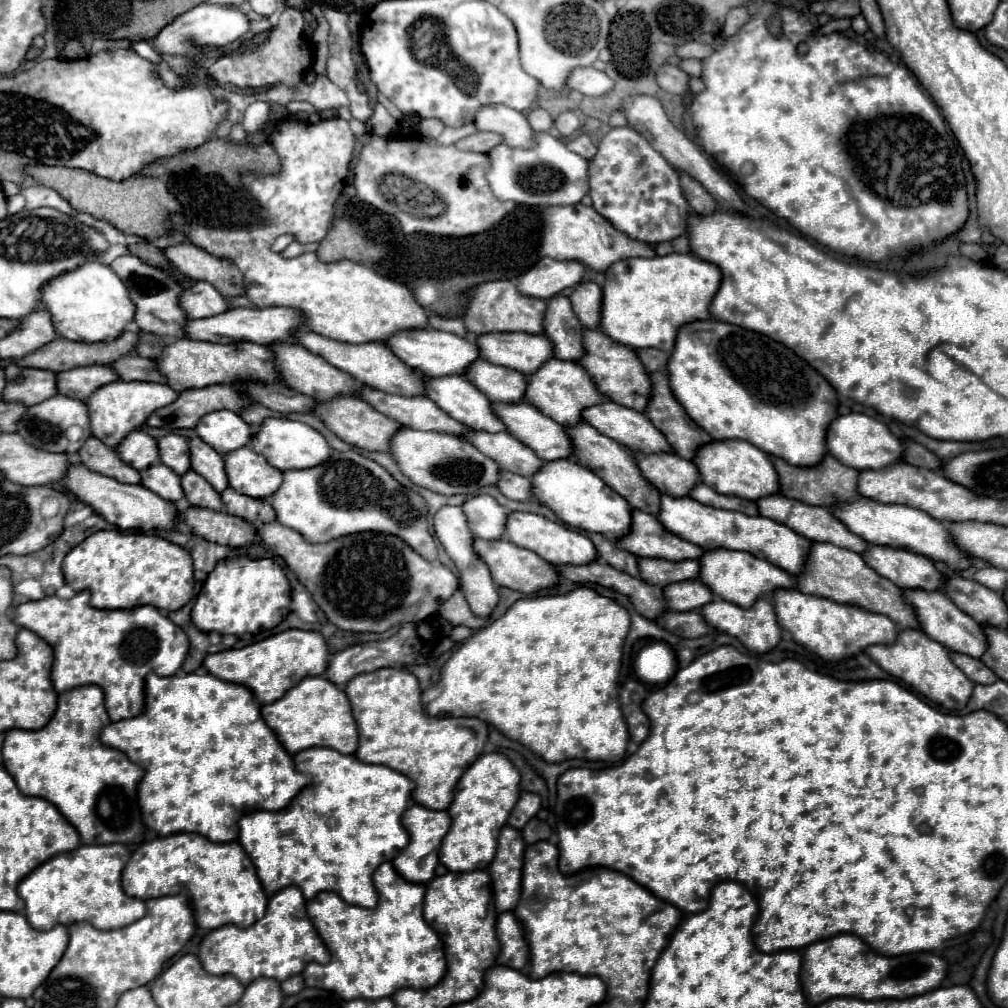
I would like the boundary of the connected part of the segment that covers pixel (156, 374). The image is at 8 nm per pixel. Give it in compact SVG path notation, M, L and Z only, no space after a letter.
M127 355L117 359L111 365L123 381L153 381L153 383L167 383L165 375L161 375L157 363L153 359L145 359L139 355Z

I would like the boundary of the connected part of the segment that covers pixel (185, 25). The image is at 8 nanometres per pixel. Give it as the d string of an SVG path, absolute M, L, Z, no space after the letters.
M201 3L191 11L179 15L169 23L155 39L153 45L161 55L169 57L189 57L189 43L201 43L201 47L227 47L249 33L249 19L235 7L223 7L215 3Z

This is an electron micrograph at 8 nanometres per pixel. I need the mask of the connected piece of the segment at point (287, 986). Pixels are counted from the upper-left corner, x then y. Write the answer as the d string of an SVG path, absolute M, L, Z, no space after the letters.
M293 975L293 977L289 977L287 981L281 983L281 991L283 991L285 995L295 995L295 993L299 993L303 987L305 987L305 985L303 985L303 977L301 977L301 975Z

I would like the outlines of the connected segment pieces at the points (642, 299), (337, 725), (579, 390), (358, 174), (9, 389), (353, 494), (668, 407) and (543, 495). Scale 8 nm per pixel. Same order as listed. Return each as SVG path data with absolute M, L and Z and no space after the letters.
M693 253L619 261L605 273L601 331L633 349L655 347L671 351L681 323L689 323L689 319L711 319L709 303L717 295L717 287L721 287L721 269Z
M305 677L281 699L263 705L261 717L273 729L283 749L291 755L309 747L329 747L345 755L351 755L357 749L357 727L347 695L341 687L329 683L329 679L325 677Z
M551 359L537 373L529 375L529 387L527 387L525 397L529 403L533 403L545 415L549 415L557 423L569 425L569 427L583 423L581 411L605 401L605 395L601 395L601 391L597 391L597 387L593 387L593 379L589 379L589 373L585 371L585 367L581 367L577 361L565 363L561 359Z
M373 137L369 145L363 147L359 163L355 167L355 189L357 197L383 213L395 215L401 221L403 233L431 233L445 237L467 237L487 231L509 211L515 203L499 201L485 183L485 171L489 169L489 159L485 153L459 151L449 147L431 147L421 139L393 139L393 137Z
M9 363L5 367L5 375L7 387L3 391L3 401L37 405L45 399L51 399L53 395L59 395L57 375L53 371L17 367L15 363Z
M335 451L323 465L285 471L283 485L271 497L271 505L281 525L299 531L311 543L329 543L329 539L361 531L385 531L405 539L423 559L437 561L437 541L431 533L425 499L405 491L387 469L357 451Z
M651 373L651 381L653 381L653 397L651 397L651 403L649 403L647 411L645 411L645 415L667 437L667 441L671 443L671 447L675 447L677 455L681 455L683 459L693 461L695 455L697 455L697 451L703 445L709 445L713 439L709 437L707 431L703 431L697 423L693 423L693 419L689 419L689 415L685 413L685 409L681 407L681 403L675 399L675 395L671 391L671 385L669 385L669 379L667 379L665 373Z
M573 459L545 463L543 469L531 477L531 481L533 495L537 497L537 501L553 509L557 517L565 523L583 531L603 533L611 541L617 541L621 539L621 535L629 533L629 523L633 523L633 517L625 497L617 495L617 491L613 491L601 477L597 477L587 467L581 467Z

